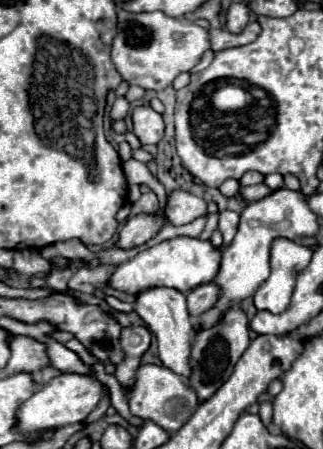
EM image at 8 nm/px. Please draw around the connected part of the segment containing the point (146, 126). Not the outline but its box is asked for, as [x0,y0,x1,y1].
[133,107,163,145]

